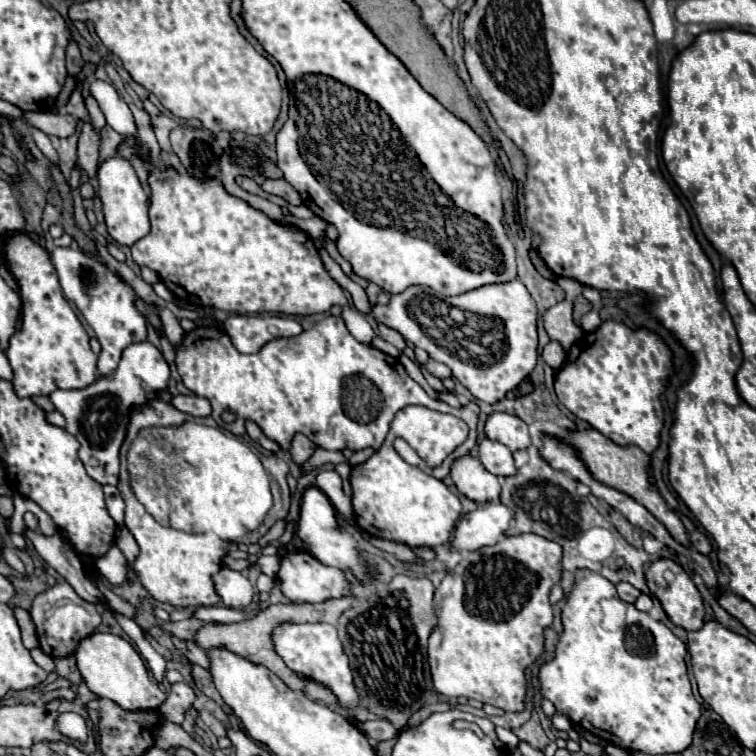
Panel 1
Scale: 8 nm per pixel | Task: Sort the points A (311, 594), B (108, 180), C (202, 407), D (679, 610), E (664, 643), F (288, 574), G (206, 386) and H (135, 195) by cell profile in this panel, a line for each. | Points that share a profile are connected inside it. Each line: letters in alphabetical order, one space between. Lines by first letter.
A F
B H
C
D
E
G

